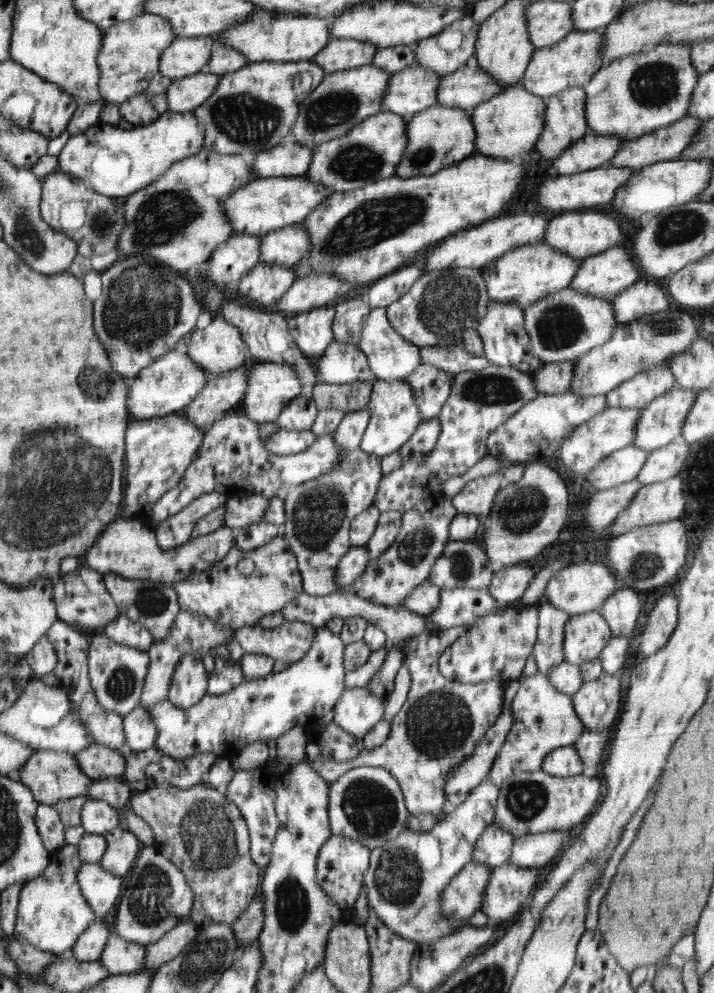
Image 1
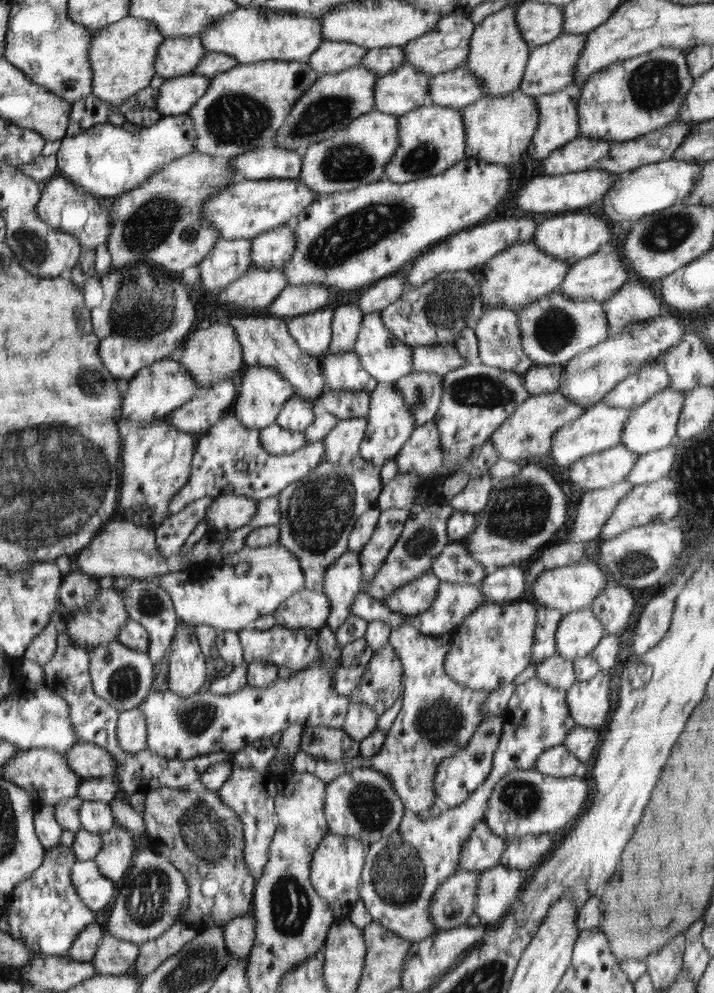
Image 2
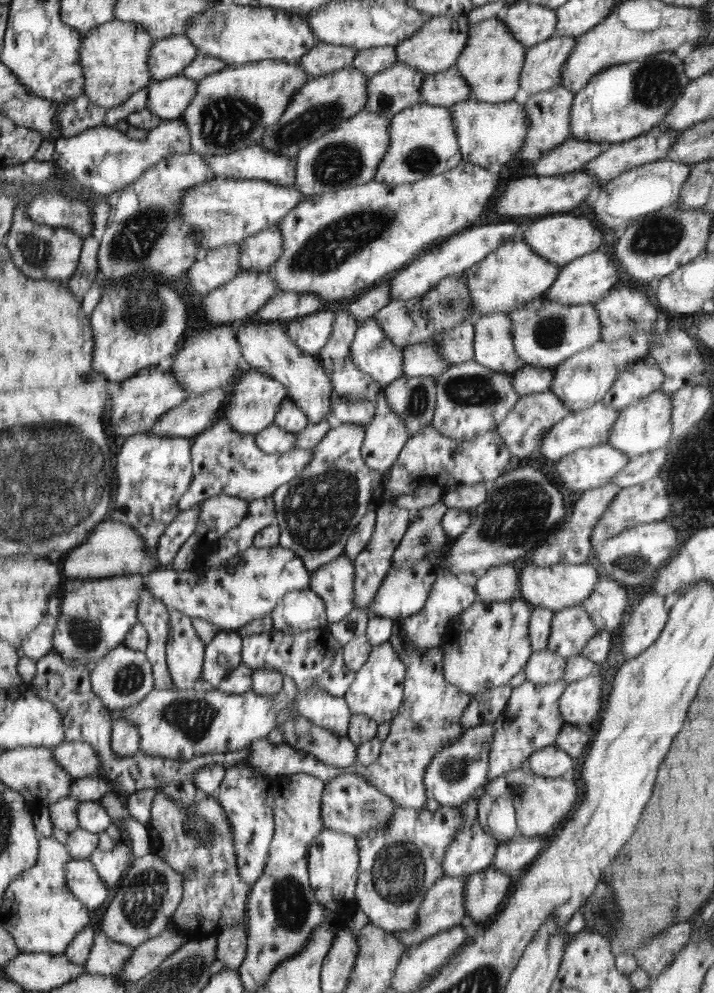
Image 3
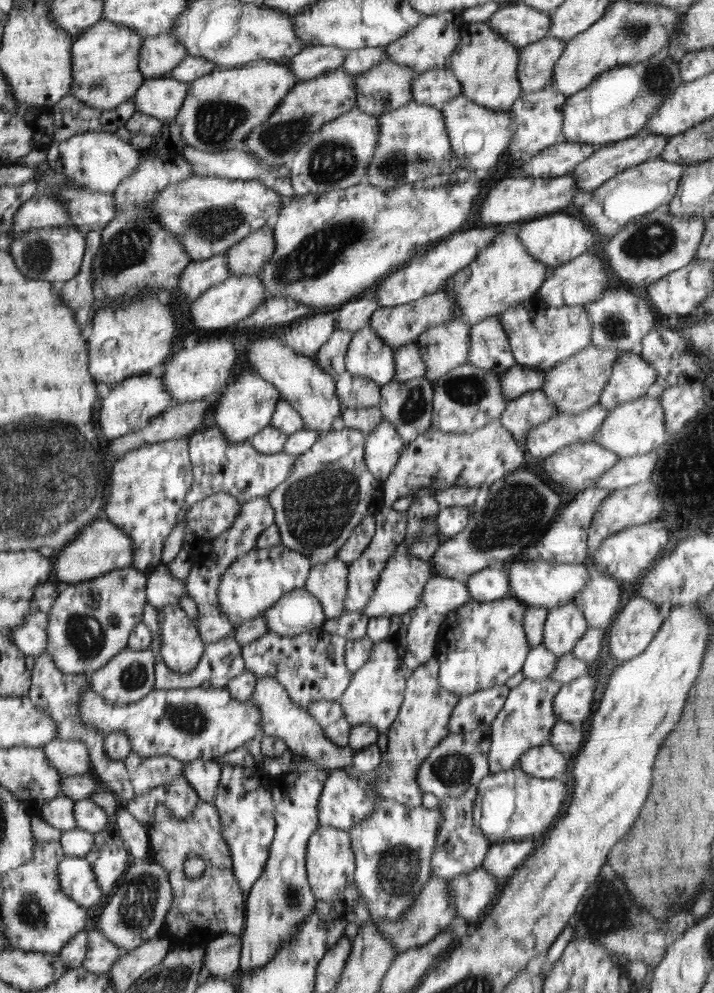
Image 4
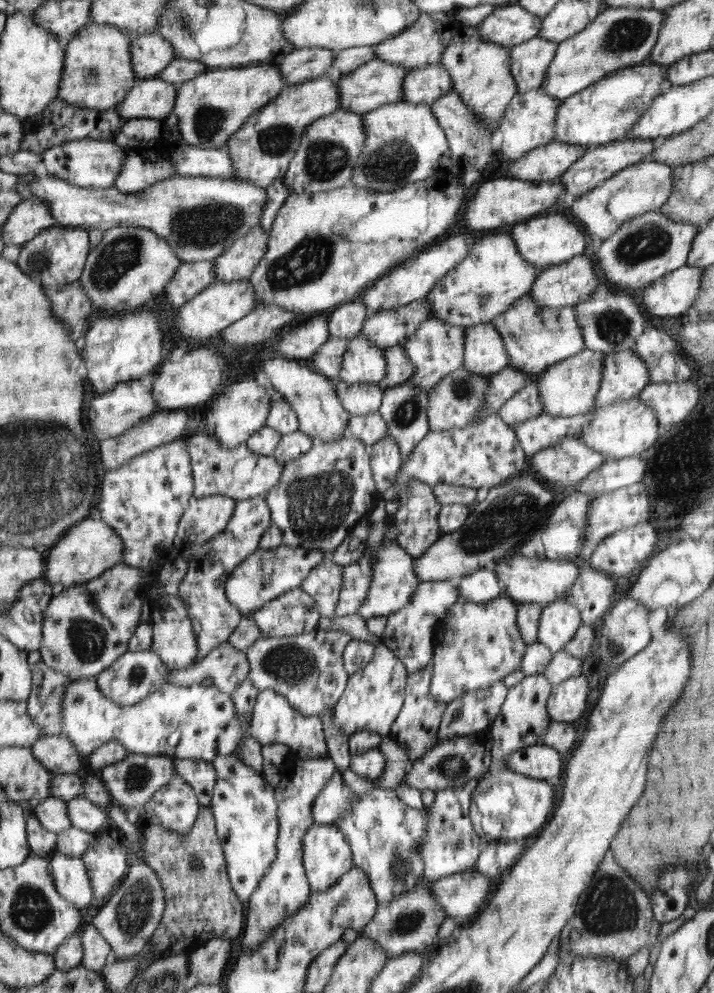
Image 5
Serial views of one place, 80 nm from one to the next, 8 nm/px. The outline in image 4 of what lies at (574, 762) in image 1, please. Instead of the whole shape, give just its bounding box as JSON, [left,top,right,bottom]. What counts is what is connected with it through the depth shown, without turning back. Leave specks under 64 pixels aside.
[518,745,570,778]

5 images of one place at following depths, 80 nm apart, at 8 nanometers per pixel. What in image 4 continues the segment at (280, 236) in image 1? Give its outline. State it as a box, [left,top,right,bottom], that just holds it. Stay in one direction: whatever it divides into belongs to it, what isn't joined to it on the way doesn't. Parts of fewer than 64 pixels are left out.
[226,224,277,276]

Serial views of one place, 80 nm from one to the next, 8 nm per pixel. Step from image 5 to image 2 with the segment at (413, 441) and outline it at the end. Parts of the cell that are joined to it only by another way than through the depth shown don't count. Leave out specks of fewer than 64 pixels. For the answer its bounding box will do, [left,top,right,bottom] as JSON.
[394,371,443,428]

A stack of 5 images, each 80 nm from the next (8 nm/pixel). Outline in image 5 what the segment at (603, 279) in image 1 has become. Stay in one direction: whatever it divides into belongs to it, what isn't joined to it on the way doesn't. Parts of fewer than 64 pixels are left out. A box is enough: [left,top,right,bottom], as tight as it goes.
[528,255,600,310]

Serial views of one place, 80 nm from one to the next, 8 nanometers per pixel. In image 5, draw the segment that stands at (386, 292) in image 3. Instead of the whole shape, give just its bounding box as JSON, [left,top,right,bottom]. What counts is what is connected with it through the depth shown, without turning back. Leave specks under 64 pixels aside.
[328,300,370,340]

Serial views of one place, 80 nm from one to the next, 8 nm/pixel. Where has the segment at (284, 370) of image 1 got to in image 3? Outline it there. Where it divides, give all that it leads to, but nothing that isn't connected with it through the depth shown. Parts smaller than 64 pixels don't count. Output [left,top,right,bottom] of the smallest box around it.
[220,368,288,434]

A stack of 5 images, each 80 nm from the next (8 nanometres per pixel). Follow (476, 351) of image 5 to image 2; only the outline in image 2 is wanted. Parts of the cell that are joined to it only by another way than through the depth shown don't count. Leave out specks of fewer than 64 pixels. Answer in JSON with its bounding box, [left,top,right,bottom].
[473,308,535,374]

